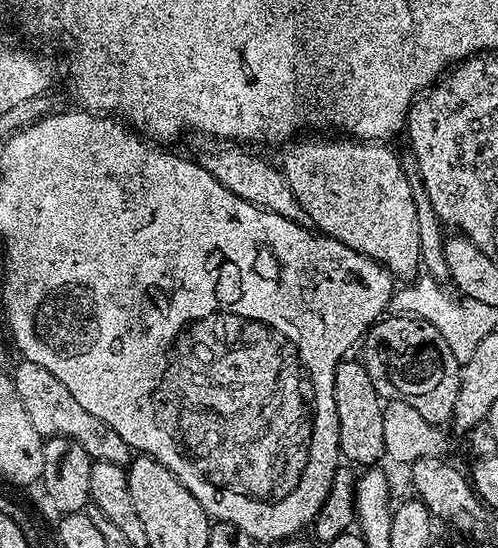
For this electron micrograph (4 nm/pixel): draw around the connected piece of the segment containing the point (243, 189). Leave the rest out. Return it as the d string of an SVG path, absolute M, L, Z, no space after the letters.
M212 138L199 140L194 160L206 172L210 172L223 187L234 192L240 199L263 210L274 212L275 215L282 216L283 219L290 220L294 224L312 226L310 216L306 216L306 208L302 208L302 204L298 204L297 197L290 191L290 186L285 181L283 171L279 167L273 163L271 165L258 156L242 152L243 149L237 145Z

